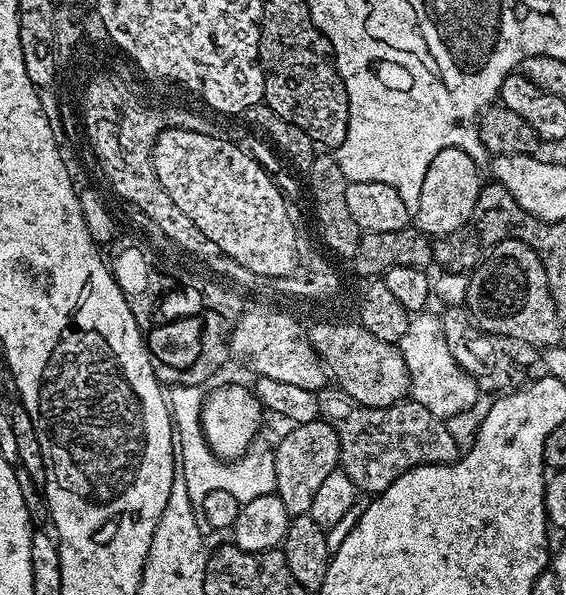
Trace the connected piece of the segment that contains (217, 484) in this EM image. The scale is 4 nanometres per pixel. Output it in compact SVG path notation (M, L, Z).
M177 385L168 394L169 404L174 407L180 440L182 440L182 454L184 454L184 468L186 475L186 488L189 491L190 502L195 510L198 530L205 536L211 535L213 529L202 511L202 501L213 490L230 490L241 505L254 498L271 494L276 489L276 470L274 453L271 447L262 440L253 441L251 448L236 460L227 461L213 453L212 448L205 442L204 431L201 430L201 406L203 404L203 391L197 385Z

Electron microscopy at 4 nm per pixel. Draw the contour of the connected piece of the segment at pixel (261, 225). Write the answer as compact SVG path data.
M187 126L181 128L165 127L156 135L156 145L152 148L152 165L154 174L158 174L158 182L162 182L162 190L174 198L174 206L218 246L236 264L241 264L254 274L275 278L280 272L292 268L295 253L292 224L285 216L285 193L280 193L281 185L268 184L264 180L264 172L260 172L260 164L252 164L248 160L248 151L228 148L228 144L220 144L220 140L211 140L210 134L193 132Z

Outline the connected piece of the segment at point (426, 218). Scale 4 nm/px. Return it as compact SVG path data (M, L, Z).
M460 148L440 151L424 179L419 210L412 220L413 227L432 238L448 238L462 232L474 220L484 190L479 170L479 163L471 158L469 152Z

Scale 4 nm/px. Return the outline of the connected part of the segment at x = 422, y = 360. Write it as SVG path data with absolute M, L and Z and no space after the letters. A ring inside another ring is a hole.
M426 312L411 321L408 333L401 340L404 362L412 377L411 399L443 420L472 409L480 397L480 389L471 374L460 367L443 322Z

